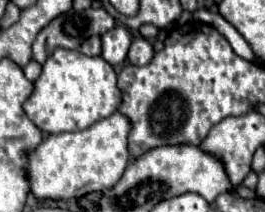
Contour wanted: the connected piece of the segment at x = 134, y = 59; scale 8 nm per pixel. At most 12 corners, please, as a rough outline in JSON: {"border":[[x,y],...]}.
{"border":[[137,37],[129,49],[131,65],[145,65],[153,59],[151,43]]}

